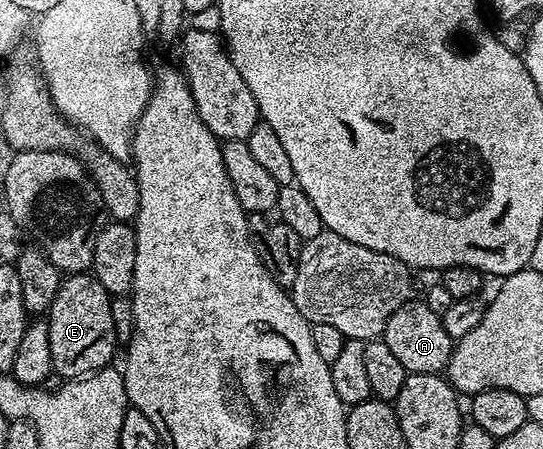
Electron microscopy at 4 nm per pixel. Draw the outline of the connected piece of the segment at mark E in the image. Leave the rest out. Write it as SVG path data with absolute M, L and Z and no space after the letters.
M72 273L62 278L57 296L49 305L46 312L46 322L50 329L50 357L52 369L61 376L64 381L82 379L100 371L113 362L112 354L118 348L115 335L114 320L110 315L110 307L113 296L90 273Z

